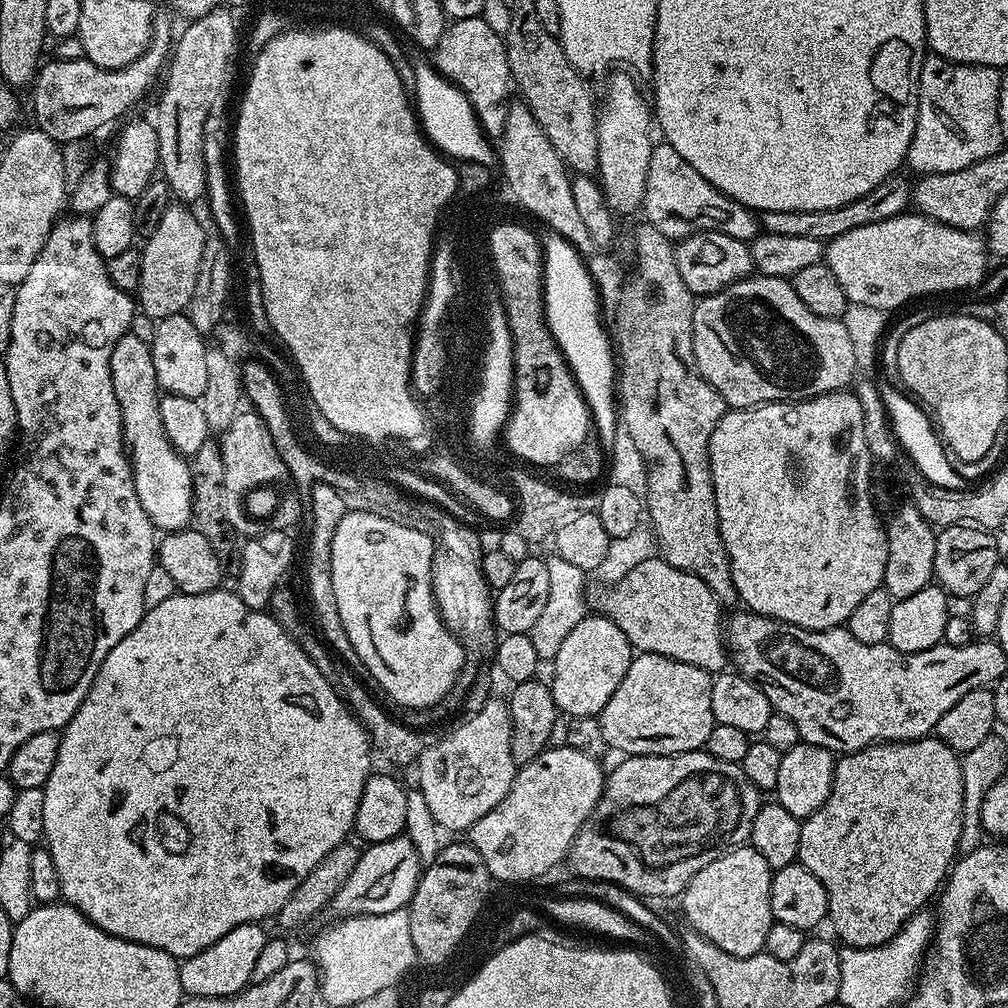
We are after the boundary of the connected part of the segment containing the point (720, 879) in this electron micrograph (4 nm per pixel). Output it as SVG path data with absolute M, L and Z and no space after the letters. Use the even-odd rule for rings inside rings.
M750 846L734 848L710 862L710 866L702 866L682 893L687 927L714 942L714 946L726 950L726 954L761 955L766 934L770 934L774 922L770 910L772 874L773 869L768 867L766 858Z

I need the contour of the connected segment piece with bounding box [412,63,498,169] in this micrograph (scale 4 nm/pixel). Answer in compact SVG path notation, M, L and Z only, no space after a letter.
M420 64L414 70L414 104L416 112L429 141L445 155L453 159L478 162L480 166L493 169L498 162L495 147L490 146L489 137L484 134L480 121L473 112L469 100L456 85L445 80L433 65Z

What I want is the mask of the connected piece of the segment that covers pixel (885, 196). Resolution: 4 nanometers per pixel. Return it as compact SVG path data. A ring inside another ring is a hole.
M904 174L887 176L870 194L862 194L862 198L854 198L854 202L846 202L846 206L838 206L834 210L782 210L766 212L759 217L758 224L763 231L774 234L790 234L797 238L818 238L822 241L838 238L838 234L846 234L846 230L858 230L858 226L870 226L874 222L882 222L886 218L907 213L912 204L912 184Z

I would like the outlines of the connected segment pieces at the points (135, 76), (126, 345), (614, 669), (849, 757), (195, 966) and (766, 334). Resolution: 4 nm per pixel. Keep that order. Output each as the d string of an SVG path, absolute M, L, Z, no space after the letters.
M160 24L160 36L152 37L156 44L150 41L147 50L134 58L130 66L99 68L87 58L74 62L52 58L49 64L48 61L41 63L30 85L35 127L68 146L71 140L84 140L91 132L114 123L119 116L127 117L127 112L147 94L148 87L161 79L169 59L164 53L164 24Z
M131 334L123 336L110 354L110 374L114 382L114 398L118 398L118 406L122 410L124 448L128 452L128 461L132 463L134 488L138 490L142 510L146 510L146 514L161 533L178 532L182 528L189 527L192 520L192 470L189 461L173 448L163 430L159 412L162 389L156 381L154 358L149 344L141 342Z
M603 614L585 616L562 642L555 660L551 661L552 680L550 687L557 709L565 717L599 717L600 711L610 702L610 694L618 690L618 682L626 678L634 655L631 642L614 626L614 622Z
M935 735L925 736L923 740L897 740L871 744L857 752L841 755L836 761L834 782L830 790L830 798L814 814L810 814L800 825L800 845L798 846L798 862L822 882L828 899L827 923L832 923L834 931L840 935L839 943L850 948L873 948L890 942L900 933L900 927L918 911L925 907L928 899L941 891L946 877L958 856L960 848L960 831L962 830L962 766L961 757L946 742L937 740Z
M259 923L234 926L230 934L222 934L218 942L198 950L198 954L183 957L179 961L181 990L185 997L222 998L237 996L238 993L253 983L254 966L258 966L258 957L262 955L262 946L266 939Z
M753 274L746 276L742 280L735 280L733 284L728 284L722 290L712 292L708 296L699 297L696 300L696 309L694 310L694 326L692 327L692 349L696 359L696 371L718 394L724 399L725 405L729 409L754 408L757 404L775 404L777 402L795 402L798 400L811 400L813 396L821 396L827 392L838 392L847 389L852 383L852 377L855 374L855 362L853 343L846 334L846 326L843 319L831 320L822 318L814 314L814 310L806 310L806 305L798 294L794 294L791 279L783 280L773 276L761 276Z

